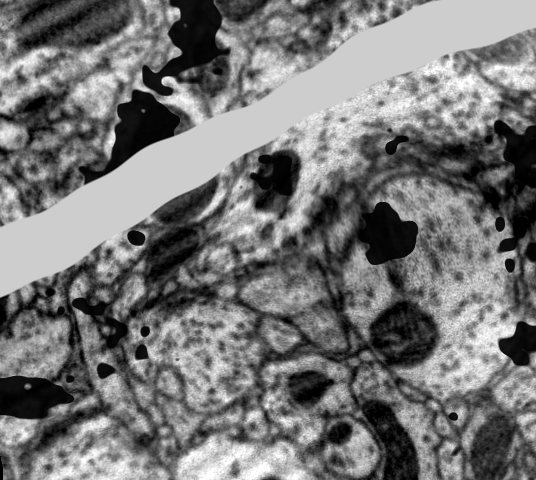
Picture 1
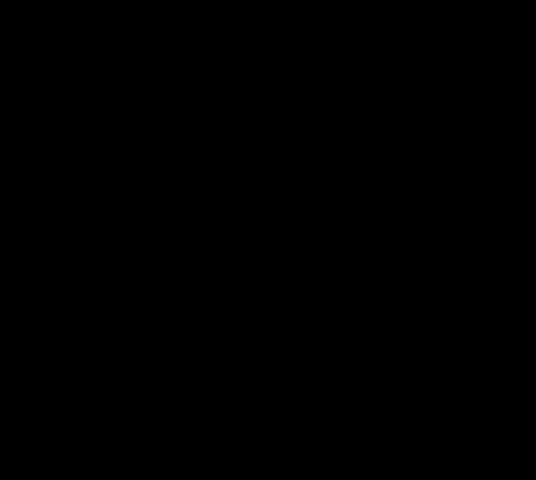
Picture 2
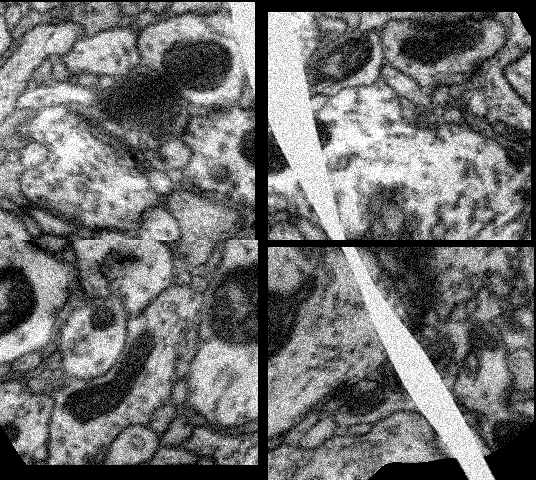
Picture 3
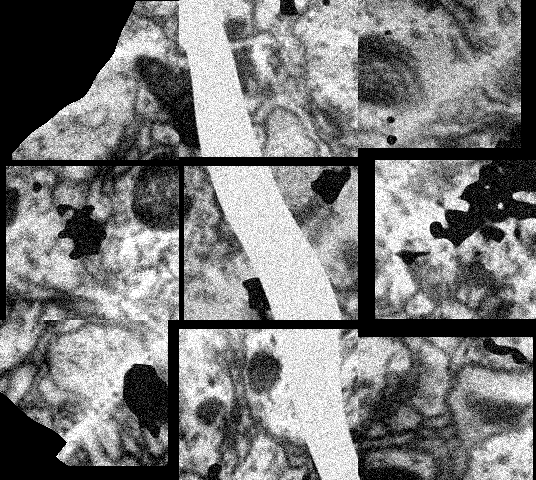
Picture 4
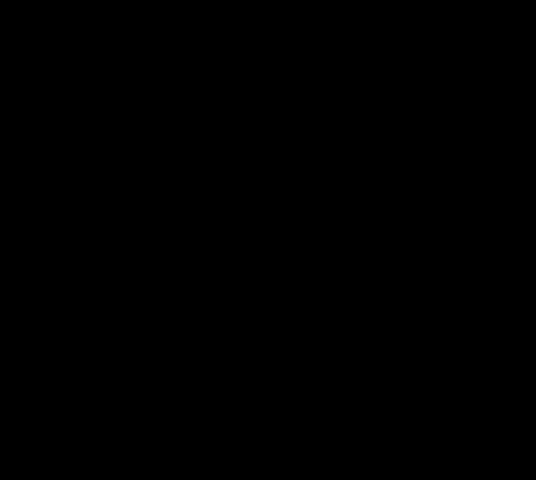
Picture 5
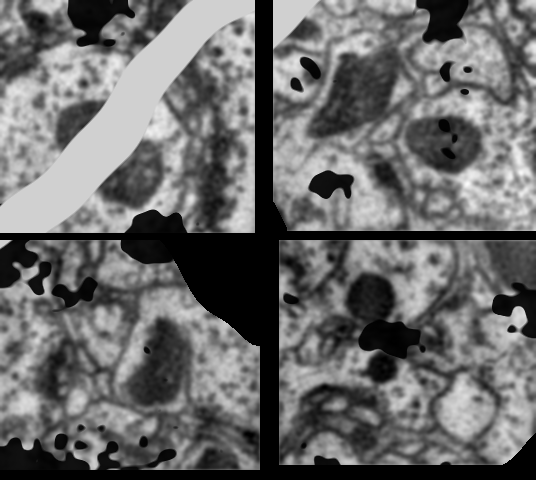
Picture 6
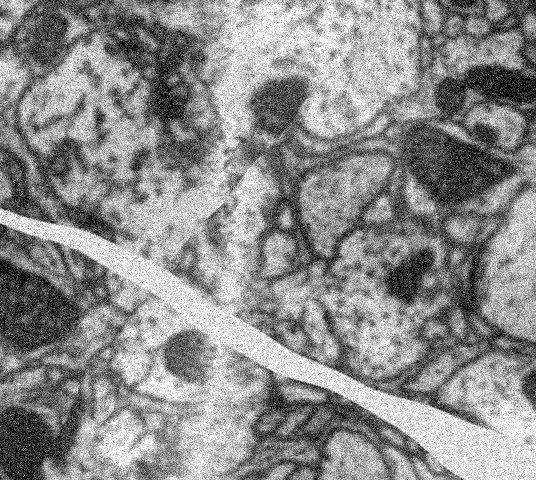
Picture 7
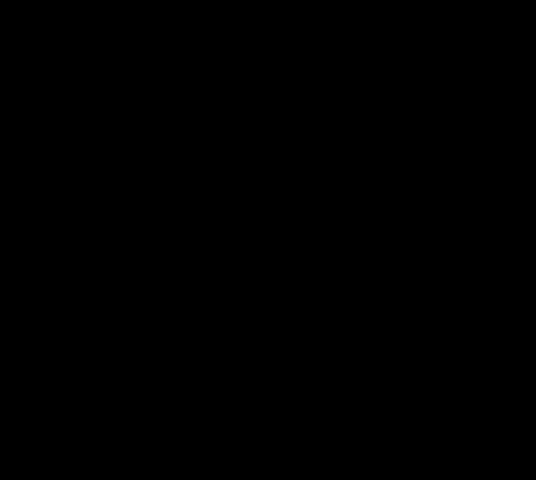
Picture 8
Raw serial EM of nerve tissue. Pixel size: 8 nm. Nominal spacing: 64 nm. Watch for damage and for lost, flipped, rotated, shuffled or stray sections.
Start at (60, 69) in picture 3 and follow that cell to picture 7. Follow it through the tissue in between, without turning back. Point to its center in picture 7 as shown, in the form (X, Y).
(294, 419)

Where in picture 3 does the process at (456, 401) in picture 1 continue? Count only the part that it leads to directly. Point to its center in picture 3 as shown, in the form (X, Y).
(179, 432)

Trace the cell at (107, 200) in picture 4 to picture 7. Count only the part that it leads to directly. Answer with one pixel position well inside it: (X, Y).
(437, 328)

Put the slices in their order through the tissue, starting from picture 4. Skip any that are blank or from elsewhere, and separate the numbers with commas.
4, 6, 7, 1, 3

